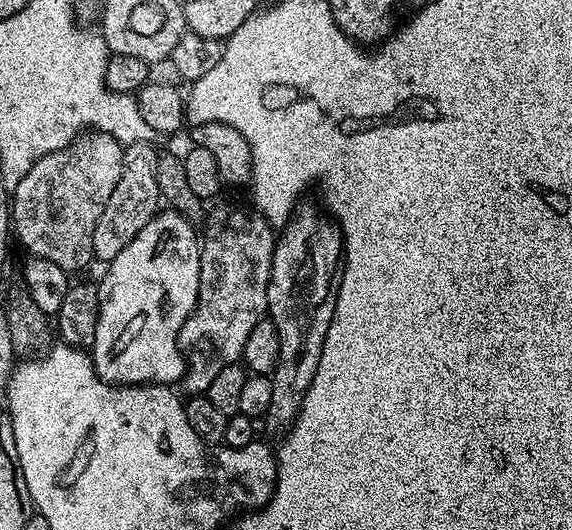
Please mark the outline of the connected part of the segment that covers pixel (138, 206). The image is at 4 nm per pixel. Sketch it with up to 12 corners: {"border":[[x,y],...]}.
{"border":[[153,142],[123,150],[120,181],[92,233],[112,262],[160,210]]}

